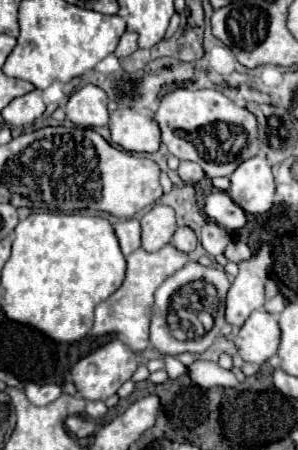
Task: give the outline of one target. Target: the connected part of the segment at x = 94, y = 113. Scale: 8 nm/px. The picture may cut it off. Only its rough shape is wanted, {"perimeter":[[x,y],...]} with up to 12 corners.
{"perimeter":[[86,84],[66,104],[82,128],[108,124],[108,94]]}

